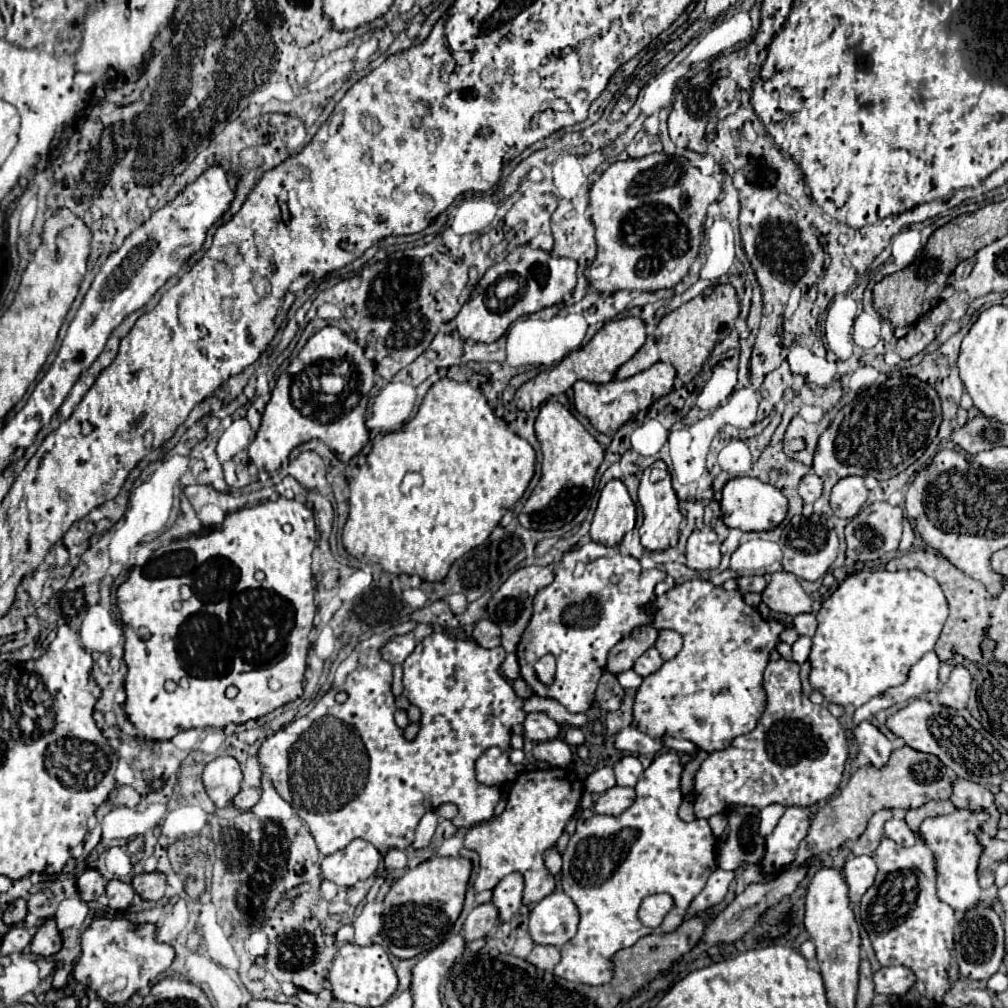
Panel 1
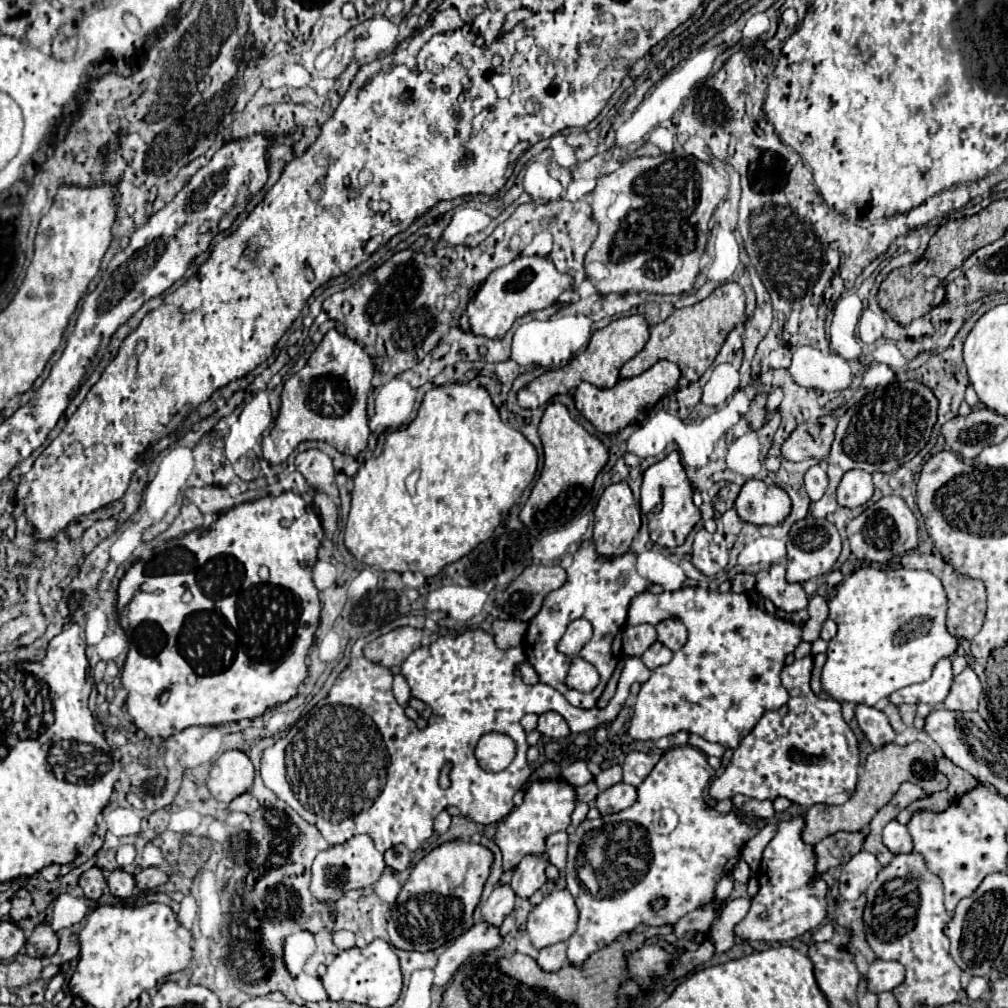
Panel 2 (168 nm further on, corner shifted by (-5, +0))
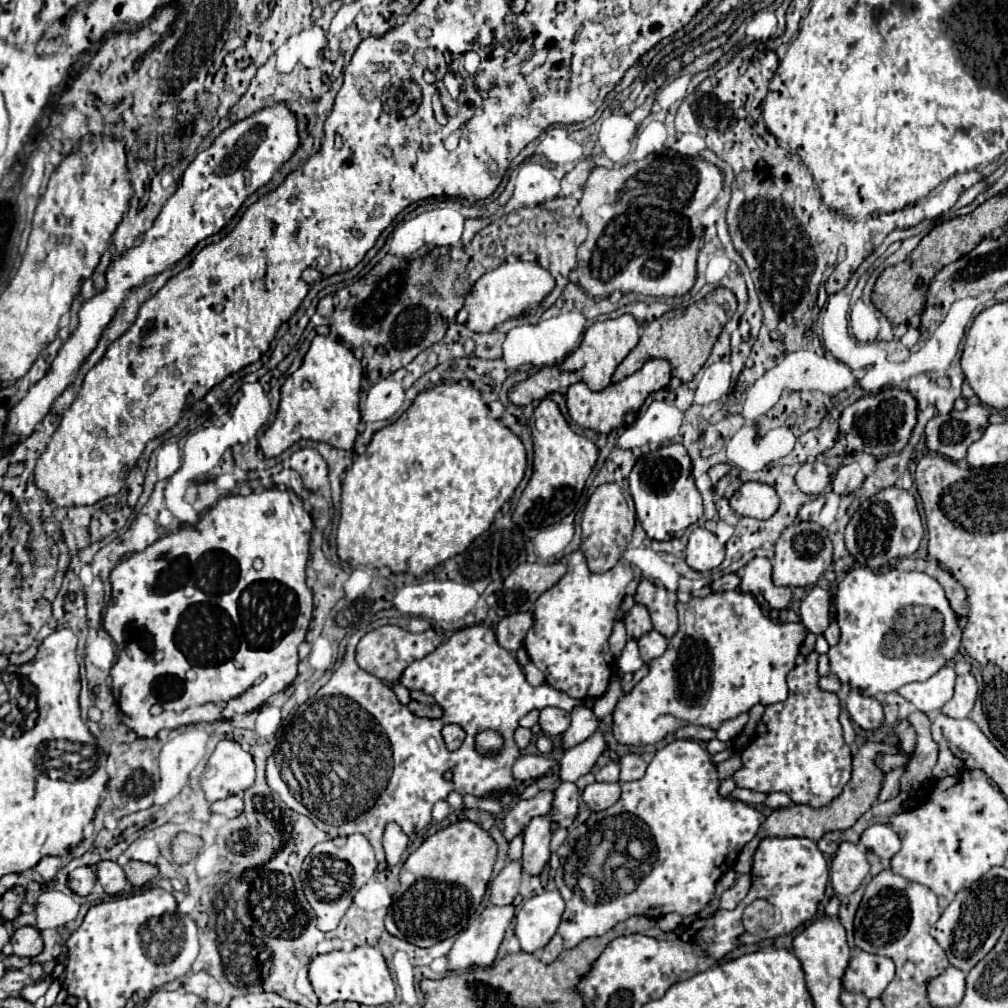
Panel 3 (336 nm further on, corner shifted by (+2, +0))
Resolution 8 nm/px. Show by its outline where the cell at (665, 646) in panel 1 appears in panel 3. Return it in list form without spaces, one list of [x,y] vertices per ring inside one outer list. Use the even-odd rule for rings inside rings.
[[[641,579],[637,593],[635,593],[635,603],[641,603],[647,607],[653,629],[659,631],[665,639],[671,639],[677,629],[679,629],[679,617],[677,617],[677,595],[667,591],[665,587],[657,587],[655,583]]]

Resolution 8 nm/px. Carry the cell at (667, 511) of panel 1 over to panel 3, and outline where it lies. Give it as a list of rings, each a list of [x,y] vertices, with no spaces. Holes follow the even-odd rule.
[[[679,443],[665,445],[655,453],[641,457],[629,475],[629,489],[635,501],[637,517],[647,537],[655,541],[673,539],[679,531],[685,531],[703,515],[701,495],[691,477],[691,459]]]

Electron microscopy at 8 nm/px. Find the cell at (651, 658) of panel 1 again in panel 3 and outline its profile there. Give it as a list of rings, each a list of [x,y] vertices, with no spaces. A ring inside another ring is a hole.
[[[649,631],[649,635],[643,635],[639,639],[639,655],[643,663],[651,663],[653,659],[661,657],[665,649],[667,649],[667,639],[657,631]]]

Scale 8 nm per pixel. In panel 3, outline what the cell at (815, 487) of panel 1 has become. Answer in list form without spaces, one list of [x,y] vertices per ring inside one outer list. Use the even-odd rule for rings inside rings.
[[[811,459],[801,465],[801,469],[795,475],[795,481],[803,493],[819,495],[829,485],[829,473],[831,469],[825,463]]]

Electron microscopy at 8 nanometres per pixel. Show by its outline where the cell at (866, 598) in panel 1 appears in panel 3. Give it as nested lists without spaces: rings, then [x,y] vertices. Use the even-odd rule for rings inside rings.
[[[867,567],[851,569],[841,581],[837,581],[835,611],[841,637],[839,643],[833,645],[827,653],[829,669],[831,673],[837,675],[841,685],[859,689],[861,695],[865,697],[873,697],[879,691],[891,693],[913,681],[925,681],[931,675],[935,675],[947,661],[951,661],[959,651],[961,643],[959,621],[949,607],[943,587],[927,573],[919,571],[905,573],[897,569],[875,573]]]

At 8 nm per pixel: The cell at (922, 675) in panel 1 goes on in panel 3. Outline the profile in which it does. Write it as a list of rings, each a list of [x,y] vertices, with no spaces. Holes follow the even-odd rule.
[[[945,665],[927,681],[903,685],[897,693],[907,701],[911,701],[919,711],[931,713],[939,711],[951,699],[953,685],[955,685],[955,671],[953,667]]]

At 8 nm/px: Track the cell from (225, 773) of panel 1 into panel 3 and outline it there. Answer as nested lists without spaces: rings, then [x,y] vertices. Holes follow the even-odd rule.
[[[219,741],[213,751],[205,773],[201,777],[201,787],[209,803],[227,799],[251,787],[255,781],[253,757],[241,749],[237,741]]]

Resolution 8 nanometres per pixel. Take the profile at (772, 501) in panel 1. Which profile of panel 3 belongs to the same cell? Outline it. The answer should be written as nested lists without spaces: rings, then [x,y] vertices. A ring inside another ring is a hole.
[[[747,481],[733,493],[729,503],[739,517],[769,519],[779,507],[779,497],[771,485]]]

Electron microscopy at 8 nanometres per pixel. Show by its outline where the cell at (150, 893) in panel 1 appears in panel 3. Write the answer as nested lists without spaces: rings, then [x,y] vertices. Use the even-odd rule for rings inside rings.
[[[129,861],[125,867],[123,867],[125,875],[127,875],[127,881],[133,885],[133,887],[143,887],[145,883],[149,883],[151,879],[157,877],[157,867],[155,865],[149,865],[149,863],[141,863],[141,861]]]

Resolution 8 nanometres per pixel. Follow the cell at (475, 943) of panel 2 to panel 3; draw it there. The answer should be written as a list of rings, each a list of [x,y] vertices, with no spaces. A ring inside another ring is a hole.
[[[485,907],[483,913],[457,935],[451,951],[447,953],[447,969],[459,971],[471,965],[491,965],[503,941],[505,929],[515,915],[515,907]]]

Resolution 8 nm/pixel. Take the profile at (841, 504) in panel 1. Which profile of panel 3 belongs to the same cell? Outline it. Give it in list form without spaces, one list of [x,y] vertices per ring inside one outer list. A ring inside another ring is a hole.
[[[853,461],[853,463],[847,463],[847,465],[839,467],[839,471],[837,471],[831,487],[833,487],[835,495],[843,497],[843,495],[855,493],[863,485],[863,481],[865,481],[865,475],[863,475],[859,463]]]

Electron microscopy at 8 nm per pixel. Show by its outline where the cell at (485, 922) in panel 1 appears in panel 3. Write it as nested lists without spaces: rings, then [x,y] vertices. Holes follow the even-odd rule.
[[[511,861],[503,867],[503,871],[491,881],[489,885],[489,903],[495,907],[511,905],[513,897],[517,895],[519,881],[521,881],[521,865],[519,861]]]

